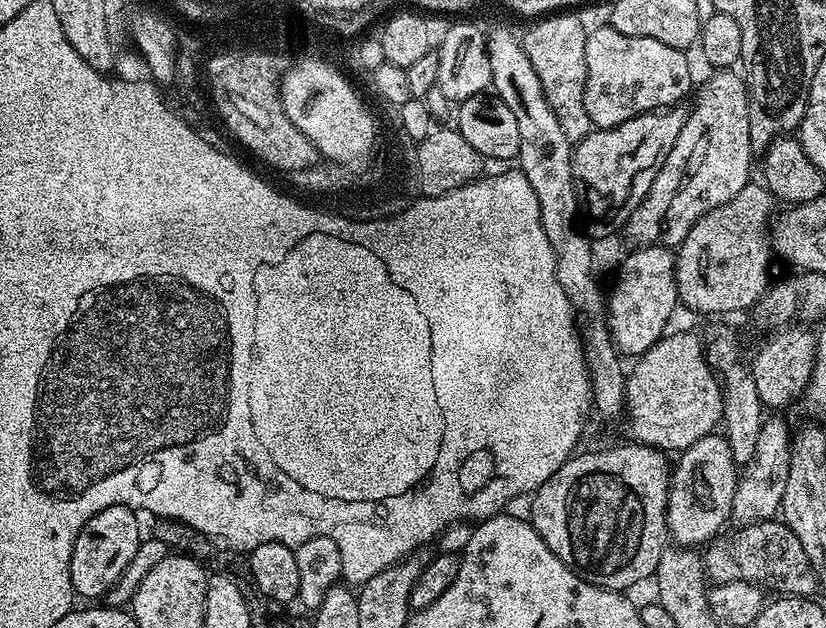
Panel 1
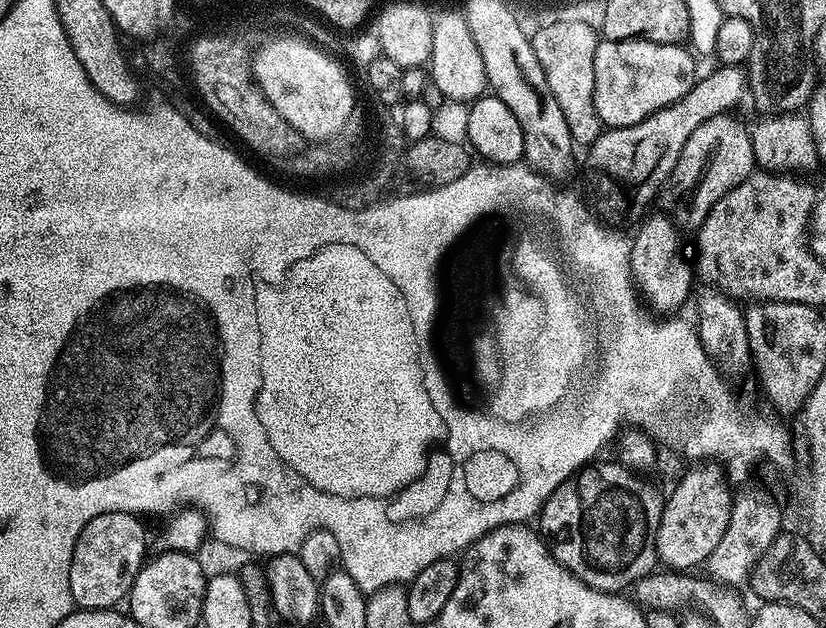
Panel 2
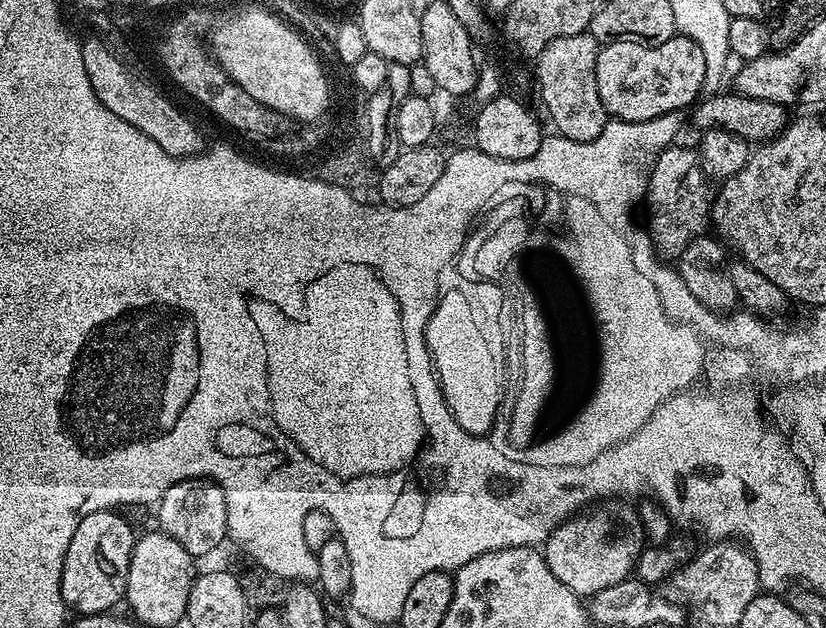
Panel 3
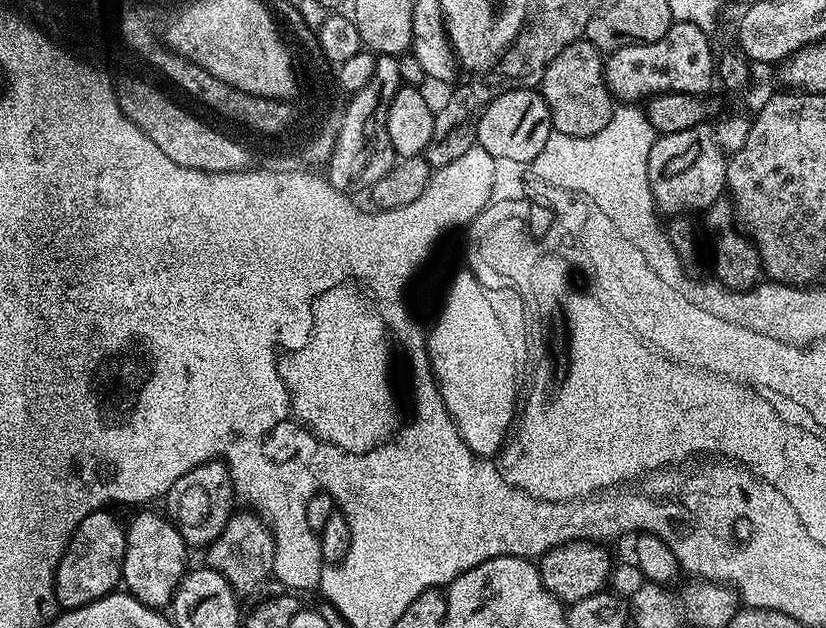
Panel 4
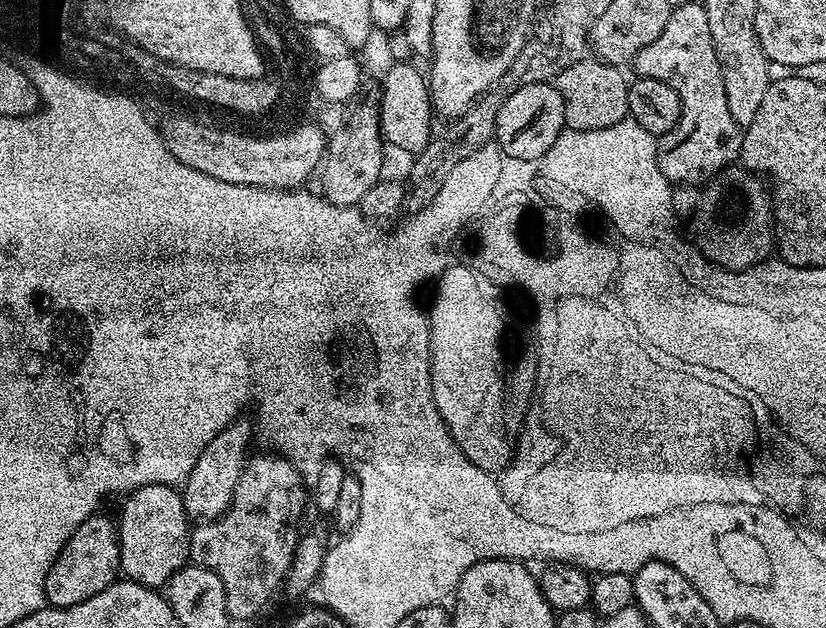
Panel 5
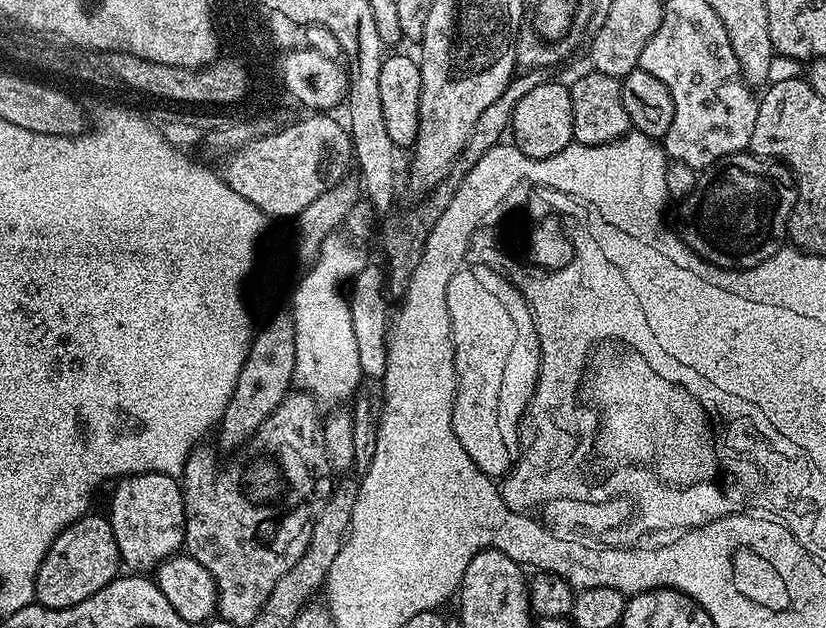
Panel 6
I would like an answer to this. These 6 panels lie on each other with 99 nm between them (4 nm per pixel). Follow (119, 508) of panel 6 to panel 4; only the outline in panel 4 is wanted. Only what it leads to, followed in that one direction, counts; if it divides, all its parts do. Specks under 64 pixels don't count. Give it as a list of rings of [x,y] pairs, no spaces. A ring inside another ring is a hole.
[[[140,510],[132,521],[127,521],[126,550],[124,551],[124,575],[122,584],[134,598],[151,608],[167,609],[172,602],[180,580],[184,577],[186,565],[184,559],[190,552],[182,534],[173,526],[167,515]]]

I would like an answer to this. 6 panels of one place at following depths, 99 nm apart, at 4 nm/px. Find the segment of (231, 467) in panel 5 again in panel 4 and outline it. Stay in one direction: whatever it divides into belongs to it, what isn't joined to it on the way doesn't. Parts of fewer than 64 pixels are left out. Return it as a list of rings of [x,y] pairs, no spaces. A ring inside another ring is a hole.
[[[221,459],[211,460],[182,474],[182,478],[172,481],[172,487],[167,489],[167,500],[166,515],[178,530],[178,534],[182,534],[185,544],[189,546],[213,544],[218,534],[222,534],[226,522],[234,511],[232,476],[228,472],[227,464]]]

